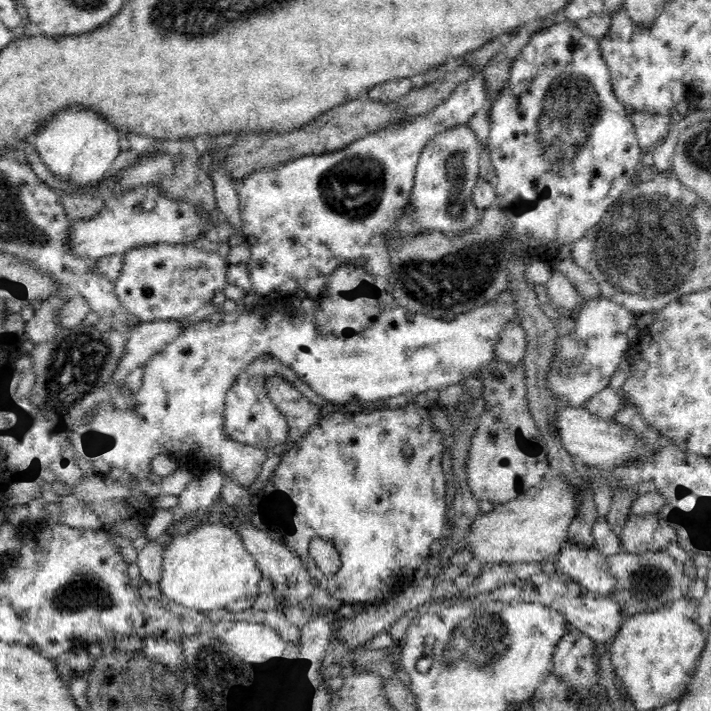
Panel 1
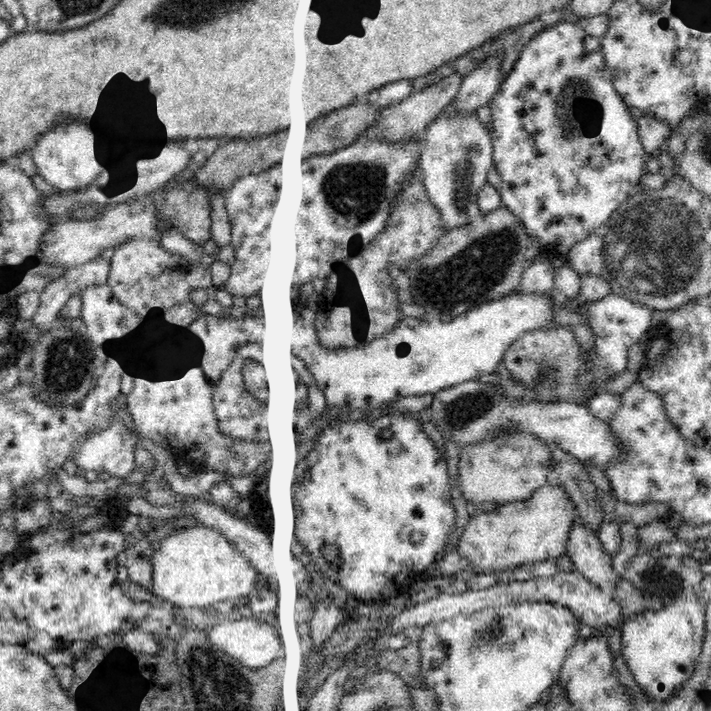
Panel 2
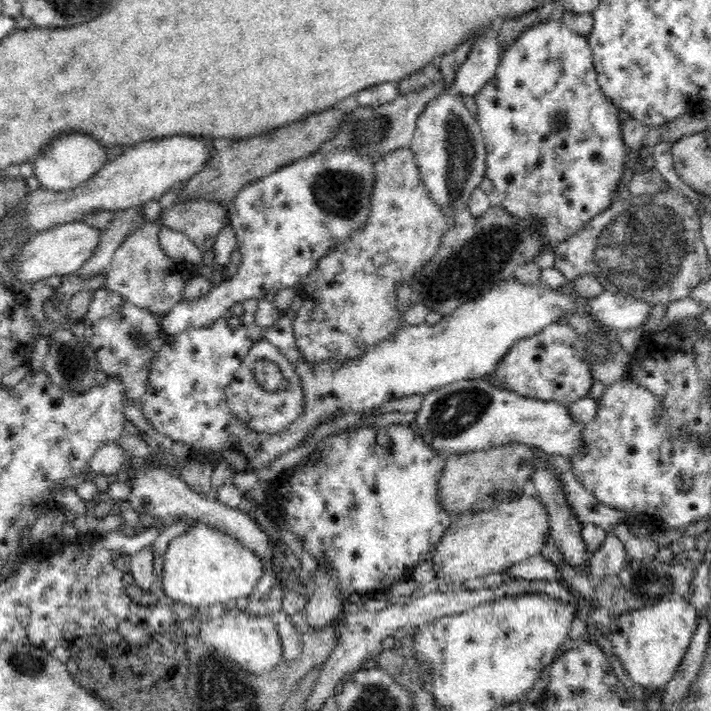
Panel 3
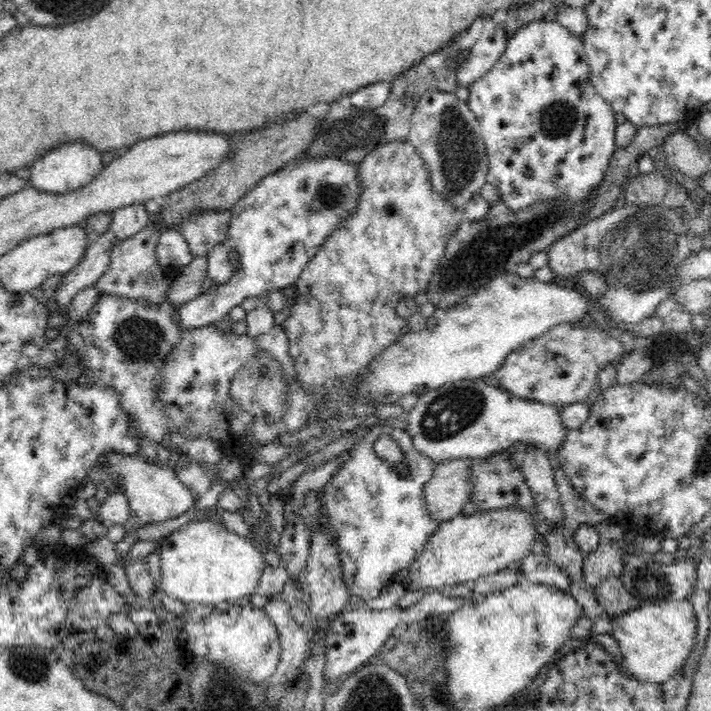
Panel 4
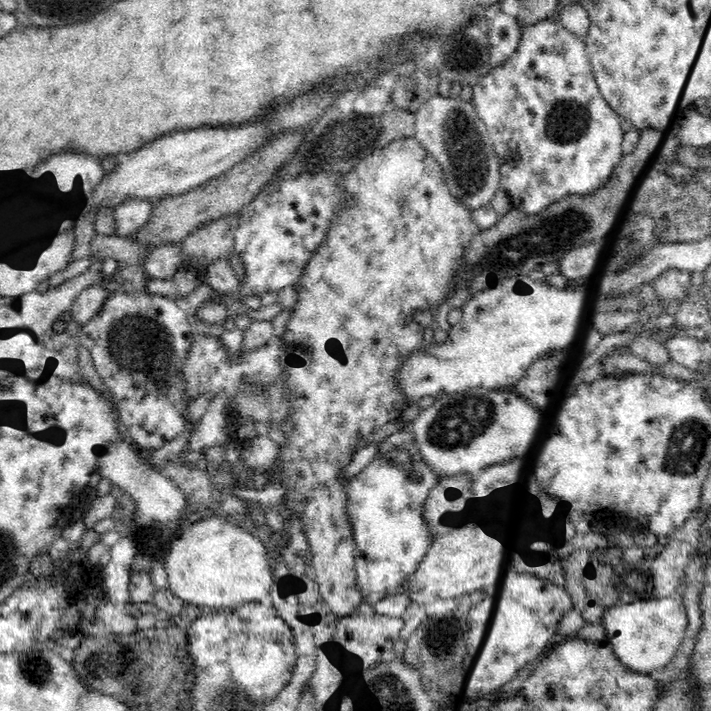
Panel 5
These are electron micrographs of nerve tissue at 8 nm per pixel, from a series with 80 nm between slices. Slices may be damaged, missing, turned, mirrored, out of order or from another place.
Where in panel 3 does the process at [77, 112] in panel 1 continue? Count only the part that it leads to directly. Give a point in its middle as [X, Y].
[69, 161]

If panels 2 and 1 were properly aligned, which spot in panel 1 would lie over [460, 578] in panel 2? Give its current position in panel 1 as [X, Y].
[450, 578]

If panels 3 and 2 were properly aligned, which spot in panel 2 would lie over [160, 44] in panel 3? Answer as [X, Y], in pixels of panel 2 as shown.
[158, 44]

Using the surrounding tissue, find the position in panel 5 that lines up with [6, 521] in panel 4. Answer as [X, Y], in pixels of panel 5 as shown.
[9, 522]

